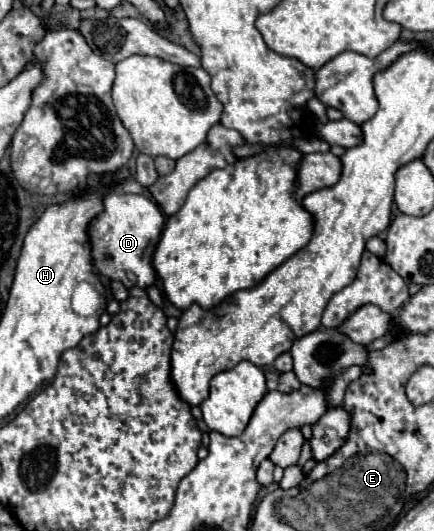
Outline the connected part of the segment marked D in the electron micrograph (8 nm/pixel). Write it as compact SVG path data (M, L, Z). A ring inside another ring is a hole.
M109 192L103 200L103 206L105 210L89 226L95 272L107 276L109 280L123 280L127 288L133 286L129 274L137 276L139 288L153 286L157 274L153 270L151 260L163 232L165 214L157 206L157 202L153 202L143 194Z

